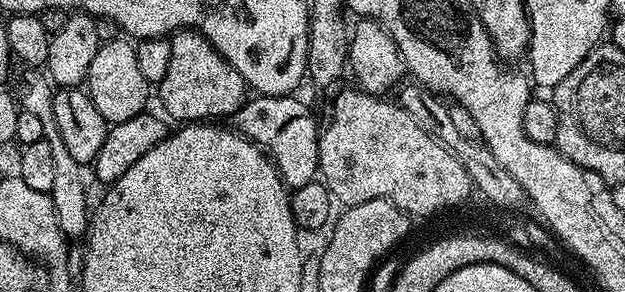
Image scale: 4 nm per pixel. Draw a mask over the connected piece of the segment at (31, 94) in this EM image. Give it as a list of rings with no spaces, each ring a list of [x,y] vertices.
[[[33,81],[25,89],[23,95],[20,94],[19,103],[22,110],[36,114],[41,120],[43,138],[49,141],[52,146],[52,156],[54,162],[53,189],[49,192],[52,197],[59,227],[68,238],[84,236],[89,226],[89,203],[87,207],[87,191],[81,175],[82,166],[73,160],[69,149],[61,138],[61,133],[57,127],[57,119],[54,116],[53,101],[54,88],[46,81]]]

